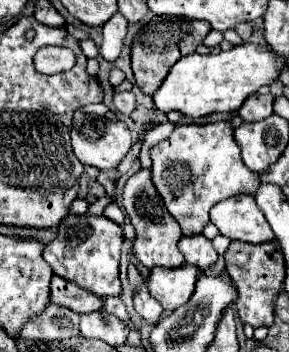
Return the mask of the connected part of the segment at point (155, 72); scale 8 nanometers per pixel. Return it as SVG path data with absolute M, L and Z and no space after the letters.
M153 16L143 26L143 30L135 36L133 50L131 50L133 72L135 72L135 80L137 80L139 88L145 94L153 96L157 92L157 88L161 86L161 82L165 80L165 76L169 74L175 60L179 60L187 54L193 54L197 50L197 46L203 44L209 30L211 30L209 24L205 24L203 20L189 20L189 18L177 18L177 16Z

